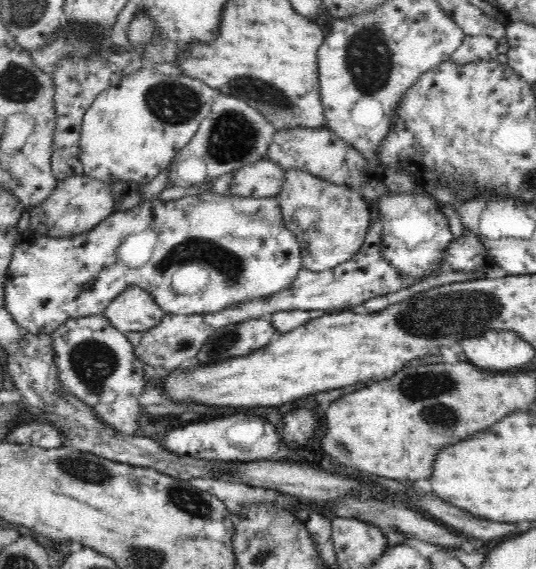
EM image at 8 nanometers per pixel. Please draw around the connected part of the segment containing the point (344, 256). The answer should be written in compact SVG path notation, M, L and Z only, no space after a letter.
M297 168L285 171L278 195L286 229L300 244L304 269L316 273L334 269L360 251L372 222L370 208L363 195L345 184L328 182Z

